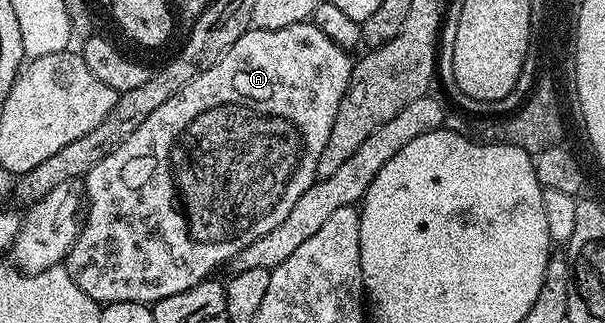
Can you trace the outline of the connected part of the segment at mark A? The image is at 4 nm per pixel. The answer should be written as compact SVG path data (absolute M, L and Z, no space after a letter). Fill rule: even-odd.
M310 22L285 26L281 30L261 30L251 28L227 53L209 70L197 74L169 102L157 106L113 154L101 158L93 170L85 177L85 215L81 220L79 236L69 250L65 267L67 273L89 294L89 298L98 300L100 305L116 304L117 302L137 302L152 305L161 298L169 298L169 294L181 294L181 290L189 290L189 286L197 286L202 280L212 275L214 268L226 265L249 242L257 242L269 230L281 226L285 222L289 210L297 206L297 198L309 190L309 186L317 179L317 158L321 158L321 150L325 150L325 142L329 142L329 134L333 130L333 118L337 118L337 106L341 106L341 98L347 89L351 77L352 57L344 49L339 48L317 26Z

